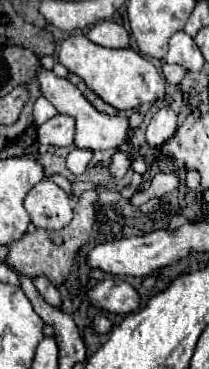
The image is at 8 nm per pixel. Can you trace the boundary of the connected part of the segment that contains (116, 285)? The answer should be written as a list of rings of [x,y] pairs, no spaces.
[[[103,279],[89,291],[89,297],[95,307],[111,313],[129,315],[141,307],[139,291],[131,283],[119,279]]]

